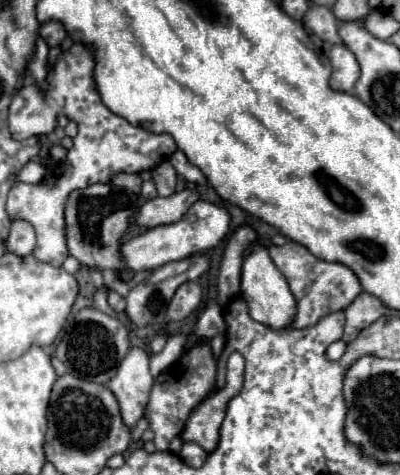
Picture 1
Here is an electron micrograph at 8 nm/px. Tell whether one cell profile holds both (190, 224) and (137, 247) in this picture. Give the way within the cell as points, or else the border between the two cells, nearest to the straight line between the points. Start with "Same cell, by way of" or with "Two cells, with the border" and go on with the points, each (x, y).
Same cell, by way of (162, 230)

